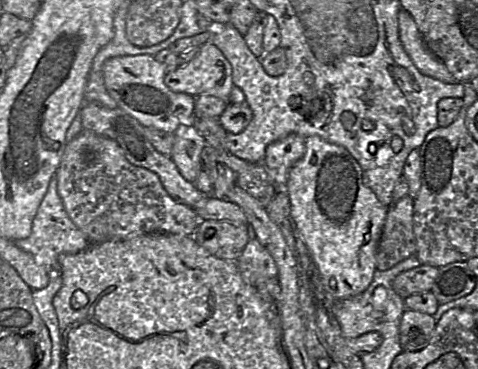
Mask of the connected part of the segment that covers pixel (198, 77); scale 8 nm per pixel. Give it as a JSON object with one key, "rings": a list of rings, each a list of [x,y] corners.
{"rings":[[[212,42],[200,47],[197,55],[184,65],[170,68],[165,85],[174,92],[194,97],[206,94],[229,101],[232,87],[232,66]]]}

